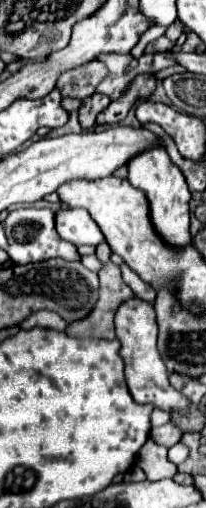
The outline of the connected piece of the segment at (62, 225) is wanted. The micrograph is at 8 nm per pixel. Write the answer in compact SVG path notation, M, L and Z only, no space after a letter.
M59 209L57 211L57 233L71 241L73 245L93 245L105 241L105 235L97 227L97 223L91 219L91 215L85 209Z

